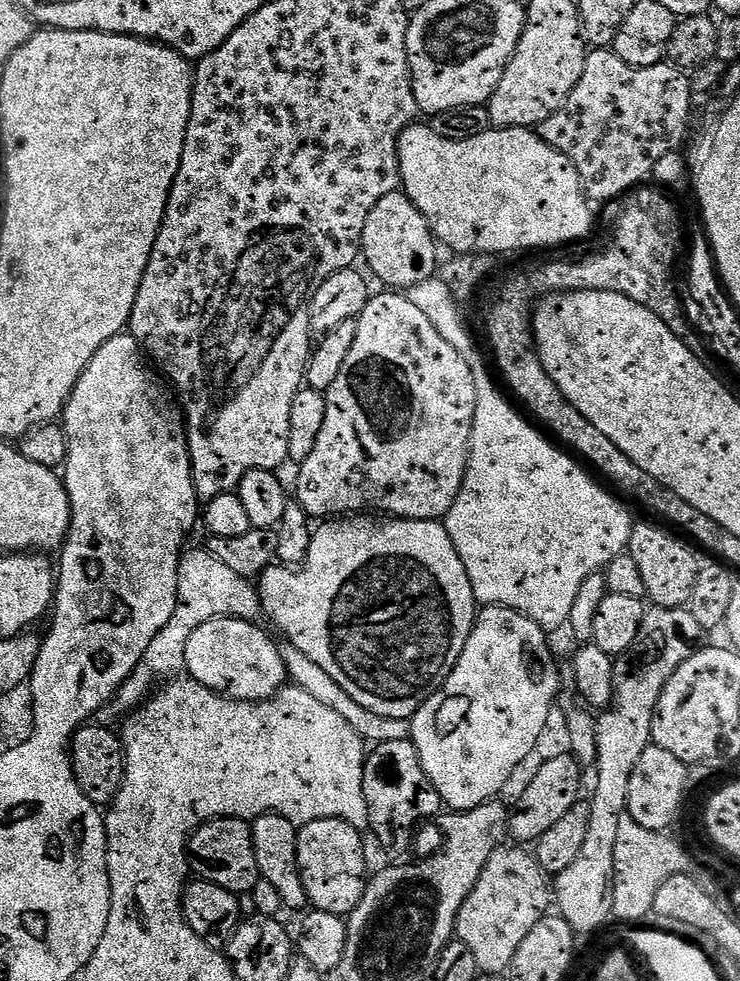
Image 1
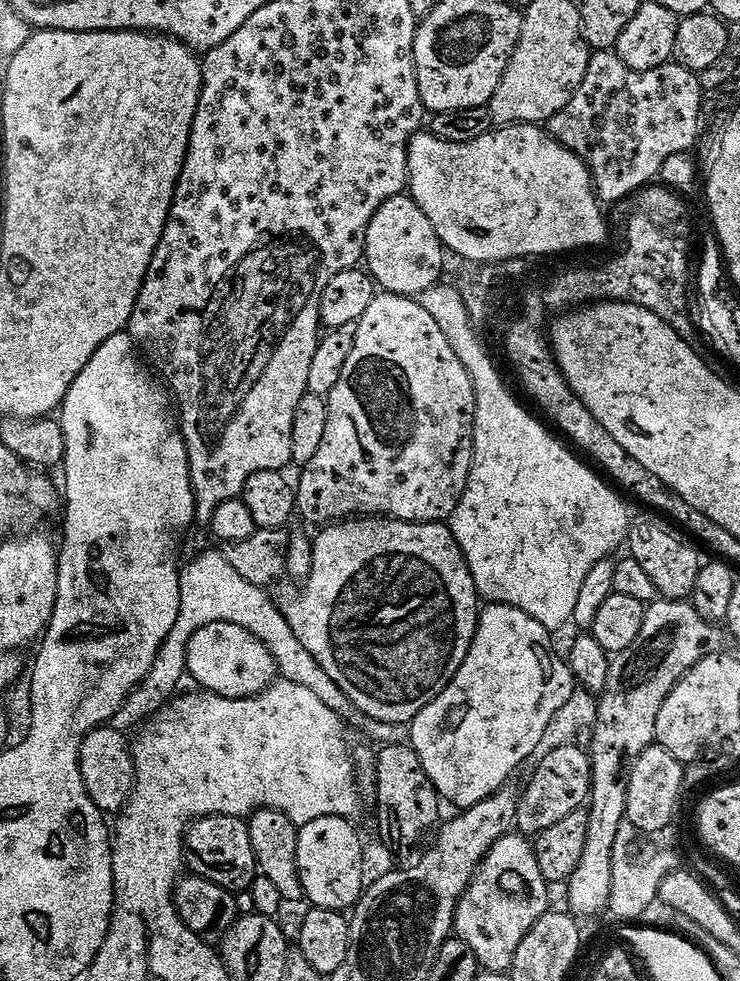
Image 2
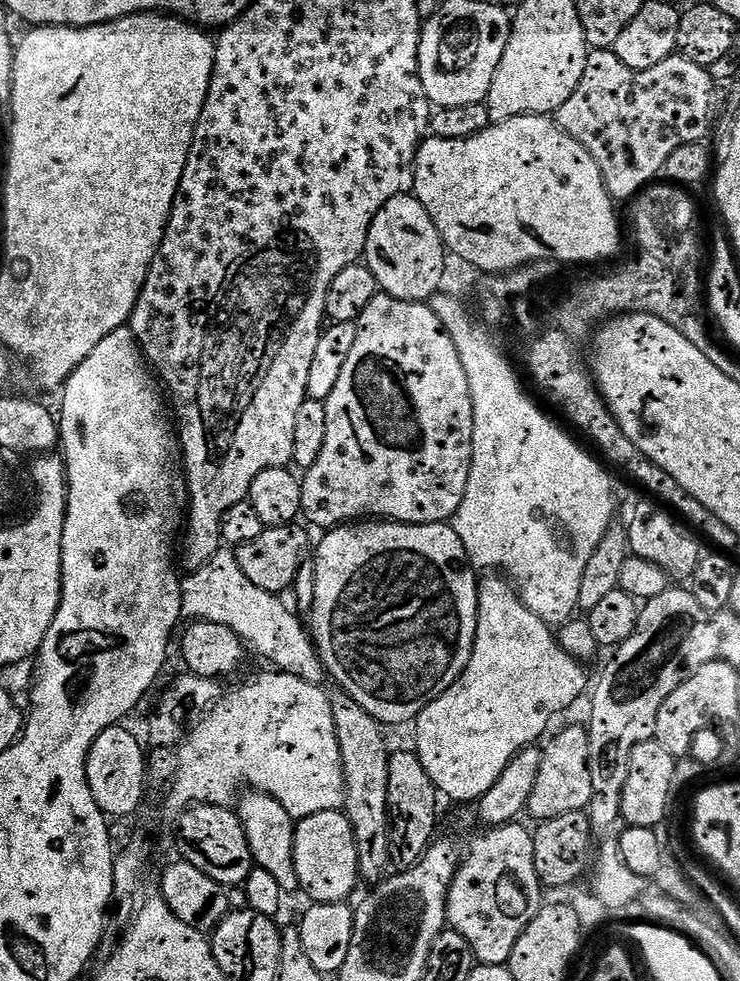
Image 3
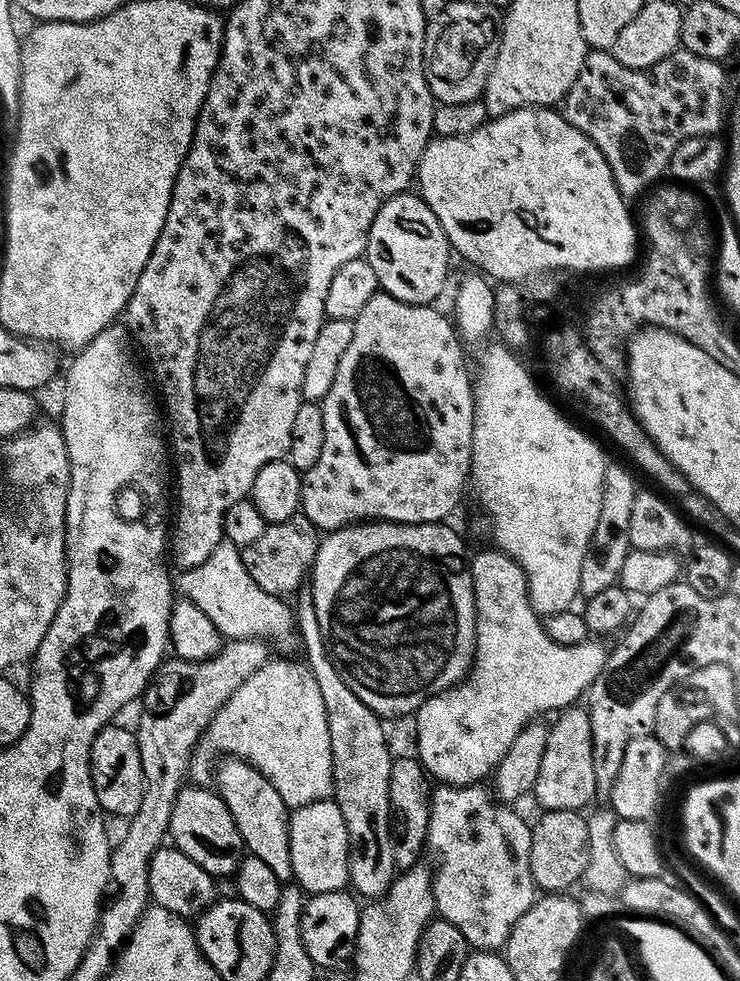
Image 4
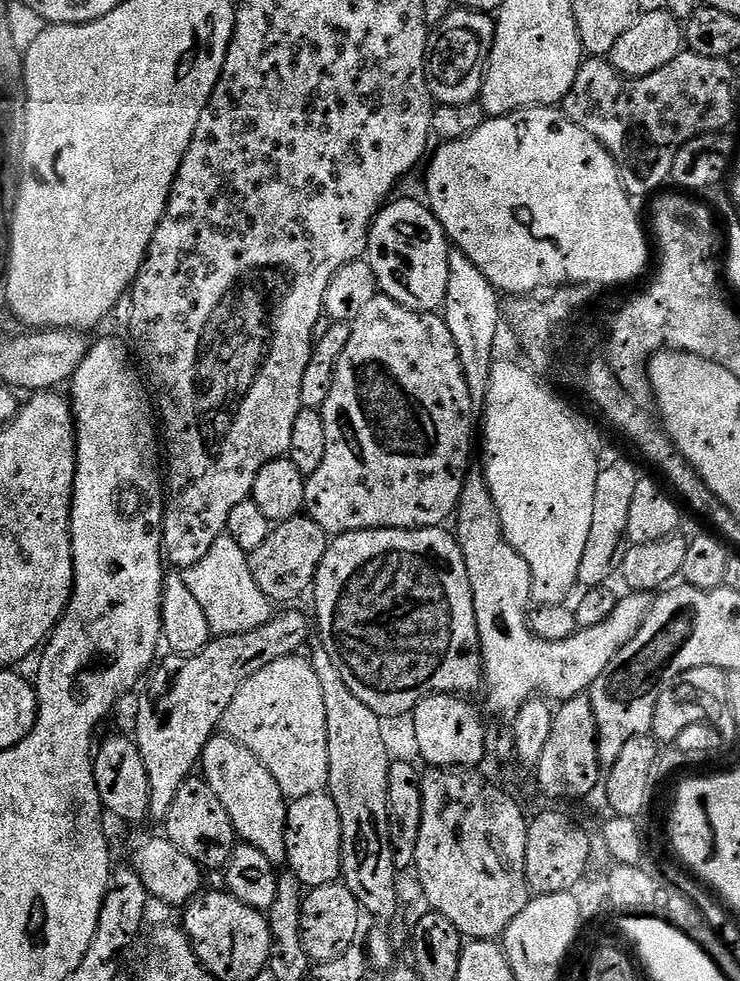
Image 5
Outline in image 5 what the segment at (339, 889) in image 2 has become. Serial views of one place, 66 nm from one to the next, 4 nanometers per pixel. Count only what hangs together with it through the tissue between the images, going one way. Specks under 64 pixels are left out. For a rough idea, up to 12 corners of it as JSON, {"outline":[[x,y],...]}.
{"outline":[[327,791],[288,805],[287,867],[305,889],[341,879]]}

